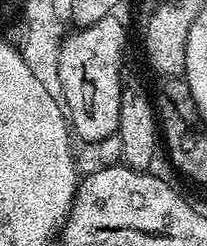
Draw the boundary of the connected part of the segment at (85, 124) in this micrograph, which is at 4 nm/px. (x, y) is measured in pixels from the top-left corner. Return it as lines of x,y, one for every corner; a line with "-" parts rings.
112,16
102,18
102,22
94,22
84,27
77,27
77,32
69,31
61,42
58,54
58,78
64,87
64,104
70,117
70,128
77,137
96,144
107,136
115,137
118,132
118,110
120,95
124,89
120,71
124,68
124,43
128,36
124,33
126,24

